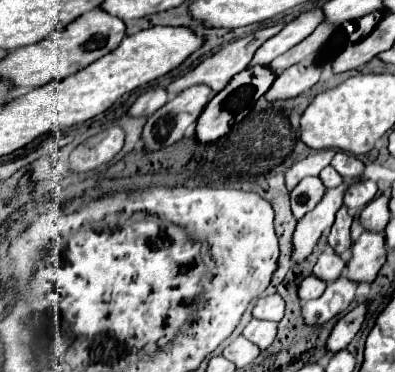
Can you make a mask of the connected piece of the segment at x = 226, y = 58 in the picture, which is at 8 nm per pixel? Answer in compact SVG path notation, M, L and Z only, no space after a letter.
M275 24L275 26L269 26L269 28L261 28L261 30L257 30L257 32L249 34L249 36L245 36L245 38L239 38L239 40L227 44L227 46L221 48L217 54L205 58L199 66L195 66L193 70L189 70L185 76L173 80L173 82L167 86L167 94L169 94L169 96L175 96L175 94L179 94L179 92L183 92L185 88L195 86L195 84L205 84L205 86L209 86L213 92L223 90L235 74L239 74L241 70L245 70L245 68L249 66L249 62L251 62L255 50L257 50L267 38L271 38L273 34L277 34L281 28L283 28L283 24Z

